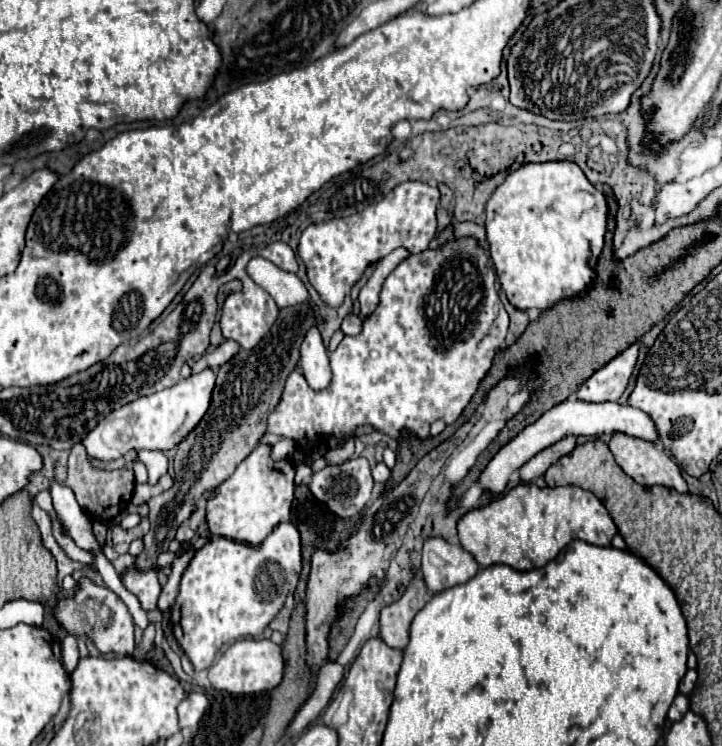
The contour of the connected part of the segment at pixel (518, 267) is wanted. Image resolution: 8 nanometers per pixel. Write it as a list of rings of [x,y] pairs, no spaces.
[[[569,160],[523,164],[523,168],[511,172],[505,182],[491,194],[487,202],[487,242],[491,246],[491,258],[495,272],[507,300],[517,310],[549,308],[561,298],[577,296],[587,288],[595,276],[595,262],[603,248],[603,236],[607,226],[607,202],[605,196],[585,178],[583,170]]]

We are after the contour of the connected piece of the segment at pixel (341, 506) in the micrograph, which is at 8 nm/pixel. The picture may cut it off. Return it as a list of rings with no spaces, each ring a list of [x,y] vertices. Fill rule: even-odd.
[[[359,456],[359,458],[349,458],[337,466],[327,466],[319,470],[317,474],[313,474],[309,490],[321,504],[327,506],[327,510],[335,518],[347,520],[351,516],[357,516],[367,506],[367,502],[371,500],[371,492],[373,492],[373,478],[371,478],[369,462],[363,456]]]

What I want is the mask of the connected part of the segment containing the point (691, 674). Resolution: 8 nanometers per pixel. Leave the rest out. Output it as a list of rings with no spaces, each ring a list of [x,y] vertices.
[[[687,670],[687,674],[683,676],[683,680],[679,684],[679,692],[681,694],[691,694],[695,682],[697,682],[697,670]]]

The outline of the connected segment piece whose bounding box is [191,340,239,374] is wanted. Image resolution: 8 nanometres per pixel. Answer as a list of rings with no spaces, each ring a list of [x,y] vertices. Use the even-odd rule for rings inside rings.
[[[225,340],[225,342],[223,342],[221,346],[217,346],[215,350],[205,352],[205,354],[191,366],[191,370],[197,374],[197,372],[205,370],[205,366],[207,366],[207,368],[219,368],[221,364],[225,364],[227,360],[231,360],[231,358],[237,354],[237,350],[239,350],[239,344],[237,344],[237,342]]]

